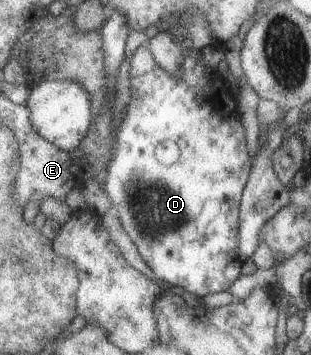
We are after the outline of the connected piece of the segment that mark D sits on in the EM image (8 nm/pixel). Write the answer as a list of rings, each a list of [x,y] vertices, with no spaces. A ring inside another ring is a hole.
[[[148,43],[141,44],[134,51],[129,68],[131,100],[124,109],[125,118],[116,130],[117,142],[112,150],[113,158],[108,164],[108,177],[103,190],[108,194],[112,203],[112,211],[119,217],[121,227],[136,245],[138,252],[157,278],[171,286],[175,285],[175,288],[183,288],[184,292],[188,291],[203,298],[213,292],[228,291],[231,284],[243,274],[243,270],[241,270],[243,260],[240,253],[240,212],[242,198],[254,167],[254,158],[247,150],[247,134],[245,134],[245,126],[241,122],[239,103],[228,87],[228,81],[219,76],[218,72],[210,72],[210,66],[204,58],[203,49],[198,51],[186,49],[185,54],[180,73],[172,75],[157,62]]]

